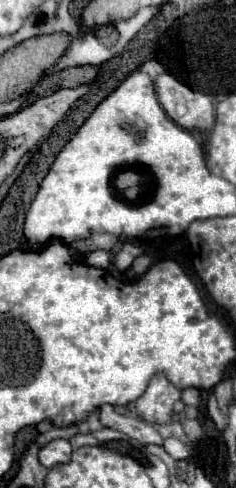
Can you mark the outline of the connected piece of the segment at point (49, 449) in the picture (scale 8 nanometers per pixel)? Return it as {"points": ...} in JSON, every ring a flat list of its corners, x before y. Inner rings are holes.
{"points":[[51,440,39,450,39,462,47,468,53,468,55,464,63,464,71,460,71,444,67,440]]}

